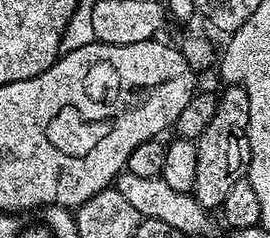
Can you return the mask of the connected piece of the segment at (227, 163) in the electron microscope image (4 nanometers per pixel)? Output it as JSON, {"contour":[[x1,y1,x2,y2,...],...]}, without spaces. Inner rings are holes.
{"contour":[[229,84,224,87,225,91,220,91,217,107,215,108,215,116,211,116,211,120,208,124,205,125,205,131,196,138,197,143,197,167,195,168,195,184,192,188,192,195,196,198,199,205,202,206,204,210,208,210,210,212,216,211,223,204,223,200,227,200,227,195,229,195,229,191,234,186,234,184,239,184,239,180,241,178,246,177,248,168,249,168,249,121,251,120,251,100,247,96,247,92,245,91,244,85,241,84]]}

